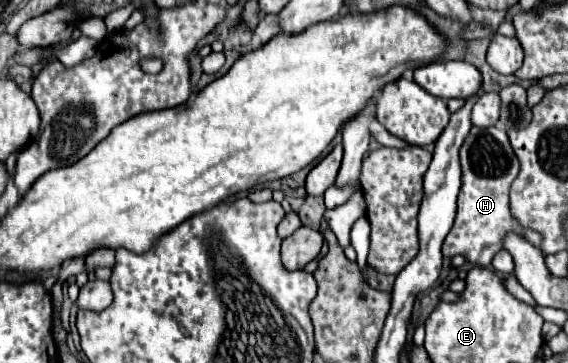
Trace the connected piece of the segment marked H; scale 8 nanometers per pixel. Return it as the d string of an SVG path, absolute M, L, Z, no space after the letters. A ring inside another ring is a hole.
M473 127L461 147L461 169L463 177L457 199L457 217L455 225L445 237L443 257L449 259L453 255L463 255L473 265L489 267L493 255L503 249L505 235L513 231L521 233L523 239L531 241L531 245L539 249L543 235L531 229L523 229L523 225L515 221L509 209L509 189L515 177L519 175L519 159L511 149L507 133L497 127Z

